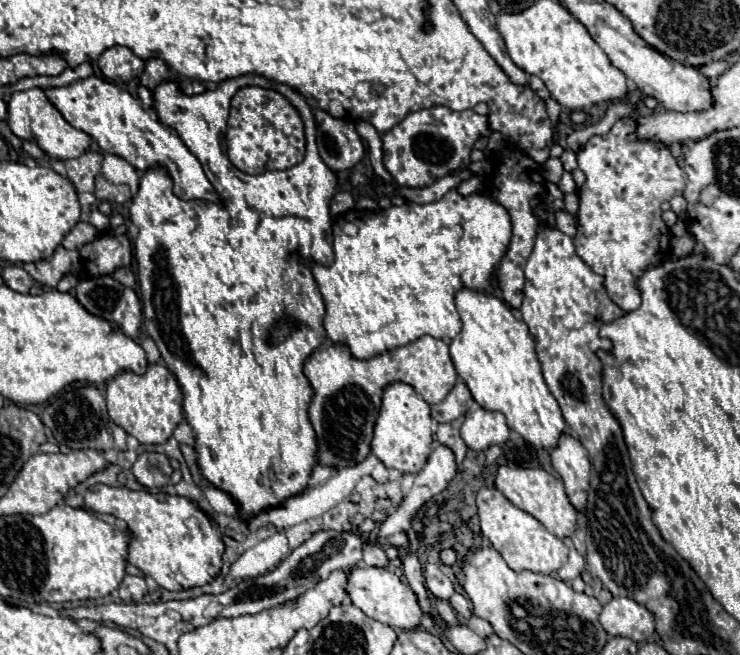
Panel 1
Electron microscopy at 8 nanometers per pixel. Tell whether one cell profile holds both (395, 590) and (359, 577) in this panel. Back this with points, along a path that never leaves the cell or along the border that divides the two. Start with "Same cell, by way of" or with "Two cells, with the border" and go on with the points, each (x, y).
Same cell, by way of (377, 582)

